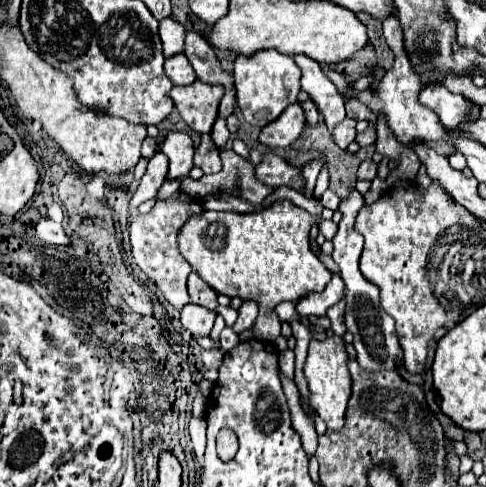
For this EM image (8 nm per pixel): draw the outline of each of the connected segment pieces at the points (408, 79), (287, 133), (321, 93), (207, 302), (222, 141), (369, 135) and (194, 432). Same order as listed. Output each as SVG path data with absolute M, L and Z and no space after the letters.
M389 17L382 23L382 31L389 49L395 53L395 63L385 71L383 79L381 79L381 87L377 91L353 91L353 87L349 85L349 97L357 97L359 101L363 101L373 113L383 113L387 117L387 123L391 127L391 131L397 135L397 139L401 139L401 143L405 143L407 147L413 145L413 141L437 141L441 137L449 137L451 133L447 133L439 123L437 123L437 115L433 115L433 111L429 111L427 107L421 107L421 103L417 103L419 91L421 91L421 81L417 79L417 75L413 75L413 69L409 65L409 59L403 51L403 35L401 35L401 27L397 17Z
M293 103L281 113L277 121L265 125L257 139L267 147L289 147L301 135L303 125L305 125L305 113L299 103Z
M295 55L295 63L299 65L303 77L301 77L301 89L315 101L319 113L323 115L329 131L345 119L345 99L339 95L337 87L327 79L319 63L313 63L311 59L305 59L305 55Z
M193 271L189 275L189 281L187 281L187 287L189 287L189 297L191 297L191 303L197 303L197 305L203 305L211 311L215 311L215 307L219 305L217 303L217 293Z
M221 117L217 119L217 123L213 125L213 131L211 131L211 137L213 137L213 141L215 141L217 147L225 147L227 145L231 133L227 129L227 121L225 119L221 119Z
M369 123L369 127L367 127L363 133L357 135L357 143L359 143L361 147L375 145L375 139L377 139L377 135L375 135L375 125L373 125L373 123Z
M192 417L189 422L189 435L192 436L191 441L194 444L194 451L197 459L203 459L206 448L206 428L205 418Z

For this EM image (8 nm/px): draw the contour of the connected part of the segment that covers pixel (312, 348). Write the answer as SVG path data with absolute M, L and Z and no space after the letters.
M331 335L323 341L313 339L309 343L309 355L303 365L303 375L309 385L309 405L327 423L329 429L339 431L345 423L345 407L351 391L351 375L347 371L347 351L341 337Z

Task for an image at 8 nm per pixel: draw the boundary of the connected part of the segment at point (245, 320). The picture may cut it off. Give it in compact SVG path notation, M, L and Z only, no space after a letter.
M245 301L245 303L241 305L239 317L237 317L237 325L241 325L241 327L233 327L233 331L235 331L237 335L241 335L245 329L249 329L249 327L253 325L255 317L257 317L257 303Z

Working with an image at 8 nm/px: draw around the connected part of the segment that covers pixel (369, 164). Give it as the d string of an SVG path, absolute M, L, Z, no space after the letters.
M365 159L363 163L361 163L361 167L359 167L359 171L357 171L357 179L375 179L375 175L377 175L377 169L379 169L379 165L373 161L373 159Z

